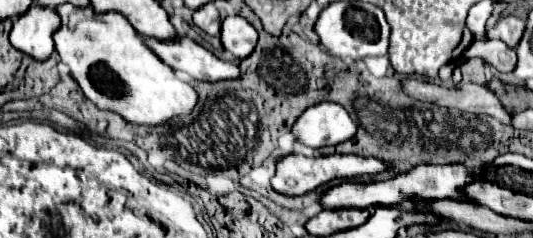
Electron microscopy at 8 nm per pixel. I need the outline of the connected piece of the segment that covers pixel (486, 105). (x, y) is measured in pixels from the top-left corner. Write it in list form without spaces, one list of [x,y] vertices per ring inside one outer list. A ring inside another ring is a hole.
[[[407,80],[405,92],[423,102],[435,102],[437,106],[471,114],[487,114],[503,124],[511,124],[511,114],[501,106],[497,96],[487,86],[463,84],[459,88],[441,88],[421,80]]]

